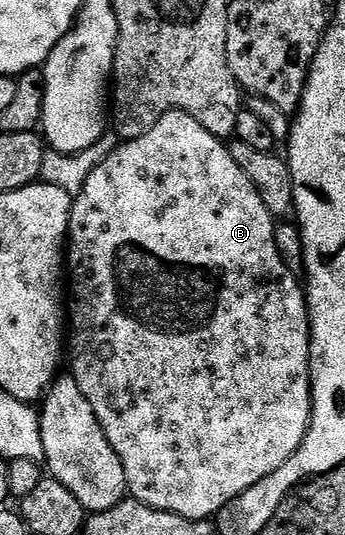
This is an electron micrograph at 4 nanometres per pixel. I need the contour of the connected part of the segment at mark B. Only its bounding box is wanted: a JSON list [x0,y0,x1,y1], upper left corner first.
[64,111,312,519]

